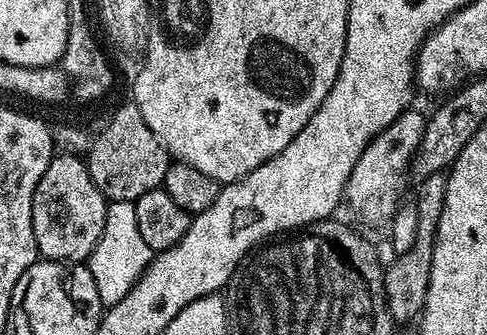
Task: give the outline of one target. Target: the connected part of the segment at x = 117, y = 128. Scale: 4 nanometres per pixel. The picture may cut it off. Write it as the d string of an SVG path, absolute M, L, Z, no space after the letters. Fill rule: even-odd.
M126 102L109 120L109 125L96 133L87 149L89 177L105 195L106 201L136 201L147 190L162 187L171 163L171 153L154 132L143 122L143 114L136 104Z

